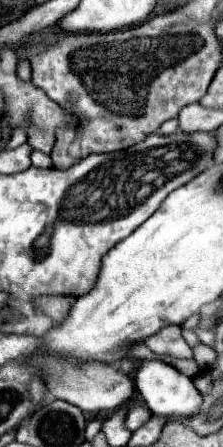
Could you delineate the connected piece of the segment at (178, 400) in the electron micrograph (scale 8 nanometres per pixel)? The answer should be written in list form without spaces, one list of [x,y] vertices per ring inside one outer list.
[[[144,359],[138,363],[138,369],[136,369],[136,375],[134,375],[134,383],[136,383],[136,389],[140,391],[144,403],[148,405],[148,409],[154,413],[154,415],[182,415],[182,417],[192,417],[200,403],[202,403],[202,397],[200,393],[196,391],[194,383],[190,377],[182,375],[180,371],[176,371],[172,365],[164,363],[164,361],[156,361],[156,359]]]

